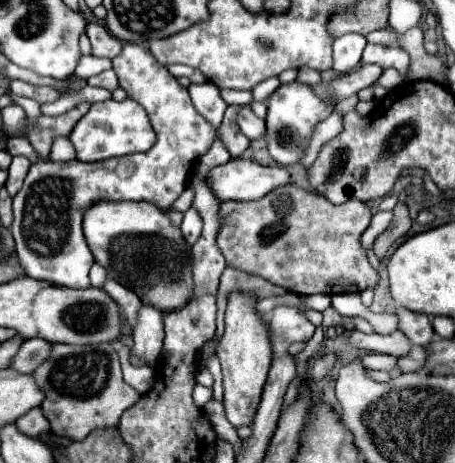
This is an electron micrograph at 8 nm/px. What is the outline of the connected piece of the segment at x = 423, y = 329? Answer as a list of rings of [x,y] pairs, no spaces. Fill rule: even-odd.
[[[398,307],[396,317],[398,317],[398,329],[410,339],[412,345],[426,347],[432,341],[434,329],[432,329],[432,321],[428,315]]]

